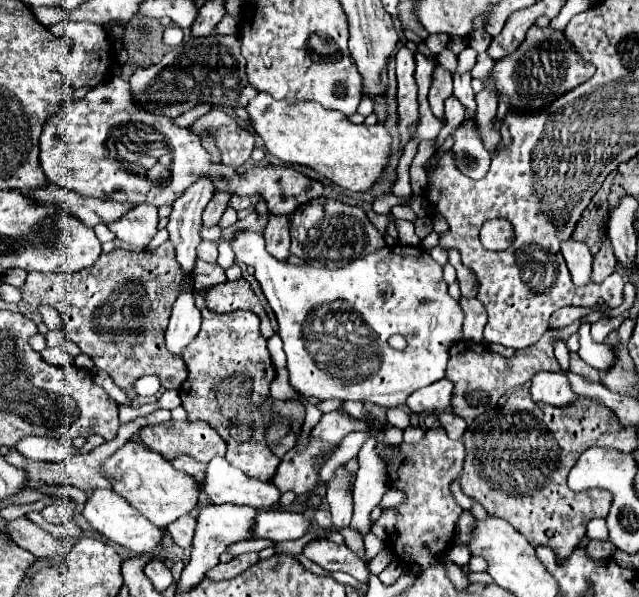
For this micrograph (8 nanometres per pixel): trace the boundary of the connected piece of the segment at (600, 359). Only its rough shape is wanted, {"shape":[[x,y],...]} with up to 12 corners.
{"shape":[[591,324],[580,326],[578,356],[604,372],[614,362],[614,352],[592,342]]}

